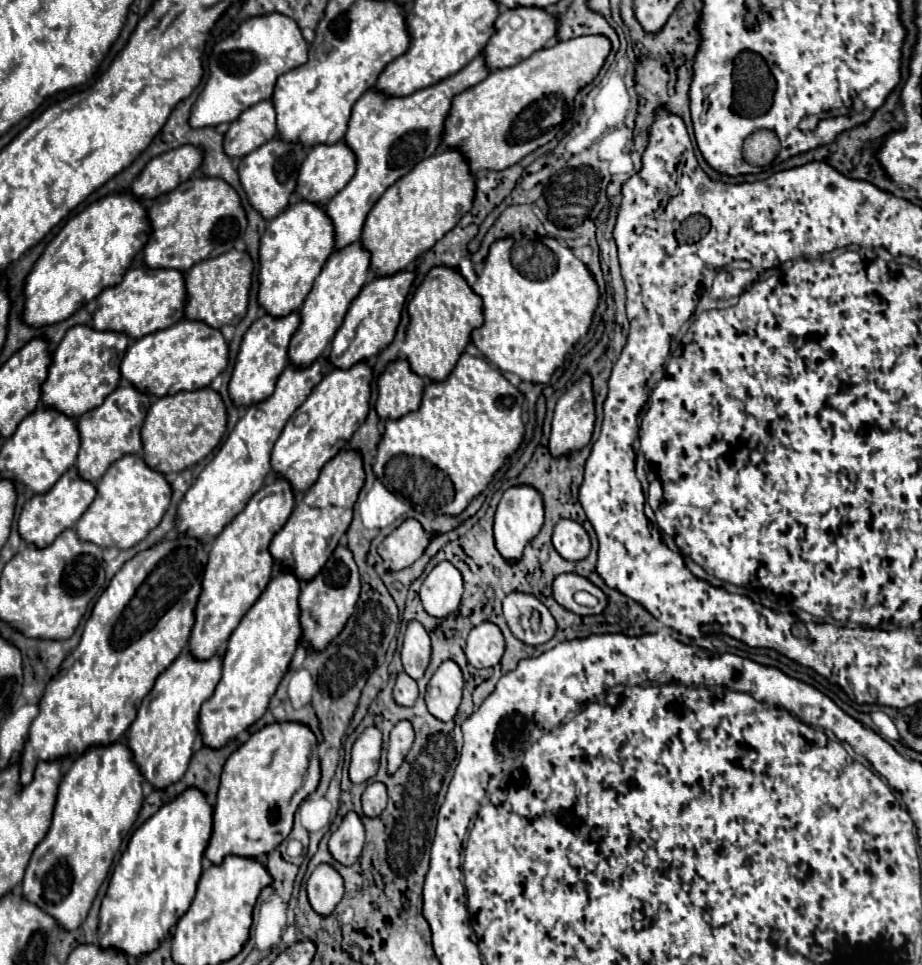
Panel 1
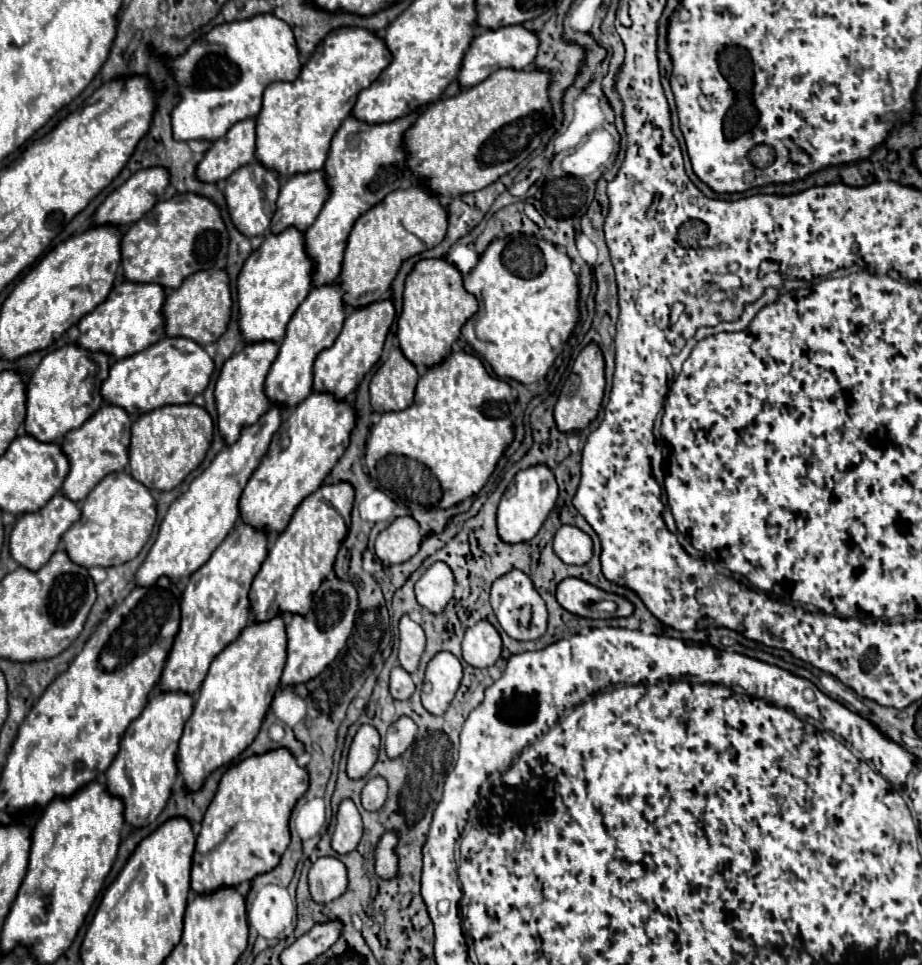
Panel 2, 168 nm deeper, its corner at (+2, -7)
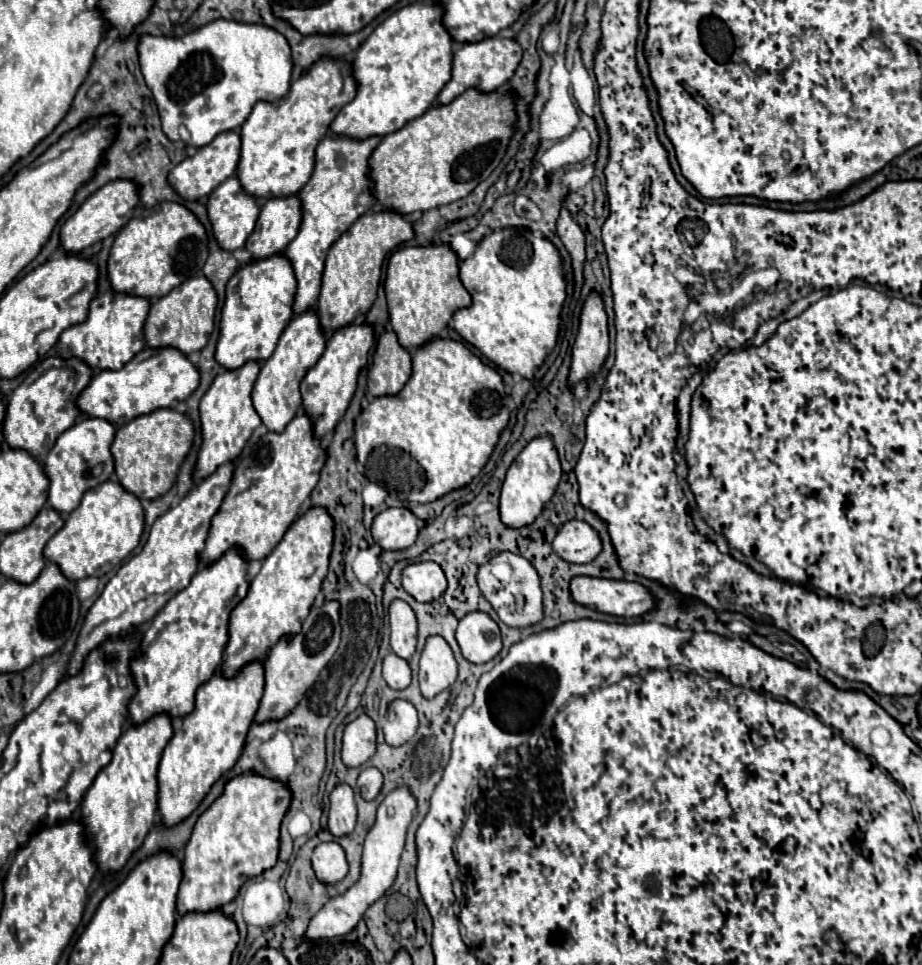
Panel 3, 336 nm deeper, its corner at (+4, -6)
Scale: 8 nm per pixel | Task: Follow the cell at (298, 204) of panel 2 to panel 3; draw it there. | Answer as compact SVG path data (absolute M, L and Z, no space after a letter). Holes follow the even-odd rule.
M286 196L286 198L270 198L264 202L256 230L250 234L250 238L246 240L246 248L252 252L252 258L268 258L272 254L278 254L282 250L286 250L286 246L296 238L298 230L302 224L302 202L300 198L294 196Z

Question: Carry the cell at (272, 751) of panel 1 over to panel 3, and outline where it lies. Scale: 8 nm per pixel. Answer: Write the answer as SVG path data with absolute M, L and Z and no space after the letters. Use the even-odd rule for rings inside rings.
M244 772L230 778L212 806L196 822L182 860L182 882L176 898L180 914L210 912L230 902L242 884L272 868L280 850L280 822L292 802L286 782Z

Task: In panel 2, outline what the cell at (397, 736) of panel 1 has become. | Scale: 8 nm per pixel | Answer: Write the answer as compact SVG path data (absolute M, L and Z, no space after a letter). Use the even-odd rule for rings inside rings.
M400 717L396 719L386 733L386 753L390 759L402 755L414 741L416 737L416 723L410 717Z

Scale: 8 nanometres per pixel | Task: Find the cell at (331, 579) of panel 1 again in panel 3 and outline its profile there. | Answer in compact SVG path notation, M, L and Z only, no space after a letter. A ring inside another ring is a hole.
M318 598L310 608L308 618L302 622L302 632L296 636L282 636L272 648L264 662L266 688L256 712L256 722L280 720L286 716L304 696L304 692L316 682L320 670L330 662L340 644L340 604L336 600Z

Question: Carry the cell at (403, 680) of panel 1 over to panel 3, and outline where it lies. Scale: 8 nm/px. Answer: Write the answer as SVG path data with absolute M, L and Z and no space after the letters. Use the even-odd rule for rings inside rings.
M390 652L384 658L382 676L384 676L386 684L392 690L404 690L404 688L408 688L408 684L410 684L410 668L408 668L408 662Z

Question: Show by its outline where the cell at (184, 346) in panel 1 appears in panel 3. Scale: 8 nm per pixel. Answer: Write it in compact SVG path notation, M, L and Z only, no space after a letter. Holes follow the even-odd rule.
M146 346L120 370L102 370L94 374L92 382L78 398L78 408L88 416L106 418L114 426L128 424L130 420L154 412L158 408L174 408L186 400L200 384L198 368L178 348L150 348Z

